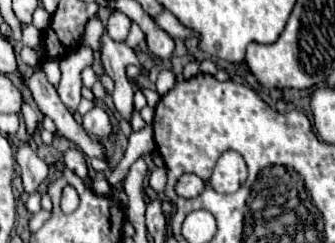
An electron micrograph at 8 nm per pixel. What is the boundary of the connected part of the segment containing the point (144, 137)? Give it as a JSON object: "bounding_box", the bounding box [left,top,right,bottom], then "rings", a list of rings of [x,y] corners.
{"bounding_box":[109,125,155,187],"rings":[[[147,125],[145,129],[141,129],[137,133],[131,133],[129,147],[127,147],[123,159],[119,161],[119,167],[115,171],[111,171],[111,175],[109,175],[109,185],[111,187],[117,185],[125,177],[125,173],[133,165],[133,161],[143,157],[145,153],[153,153],[153,149],[155,149],[155,141],[153,141],[153,129],[151,129],[151,125]]]}

